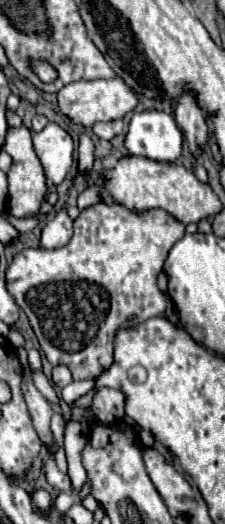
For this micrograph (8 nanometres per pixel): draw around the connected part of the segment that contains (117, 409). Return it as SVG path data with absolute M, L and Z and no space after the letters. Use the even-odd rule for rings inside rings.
M100 388L92 402L92 410L102 424L114 424L124 416L124 394L120 390Z

